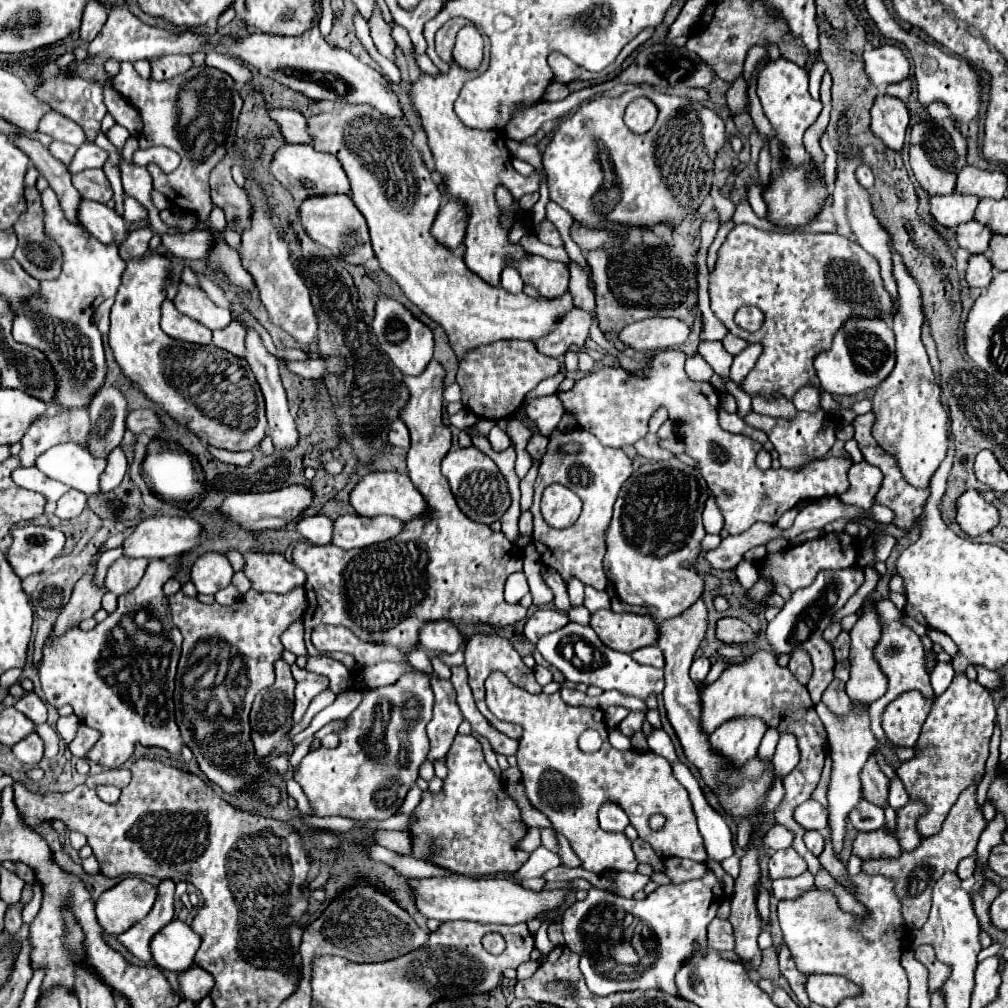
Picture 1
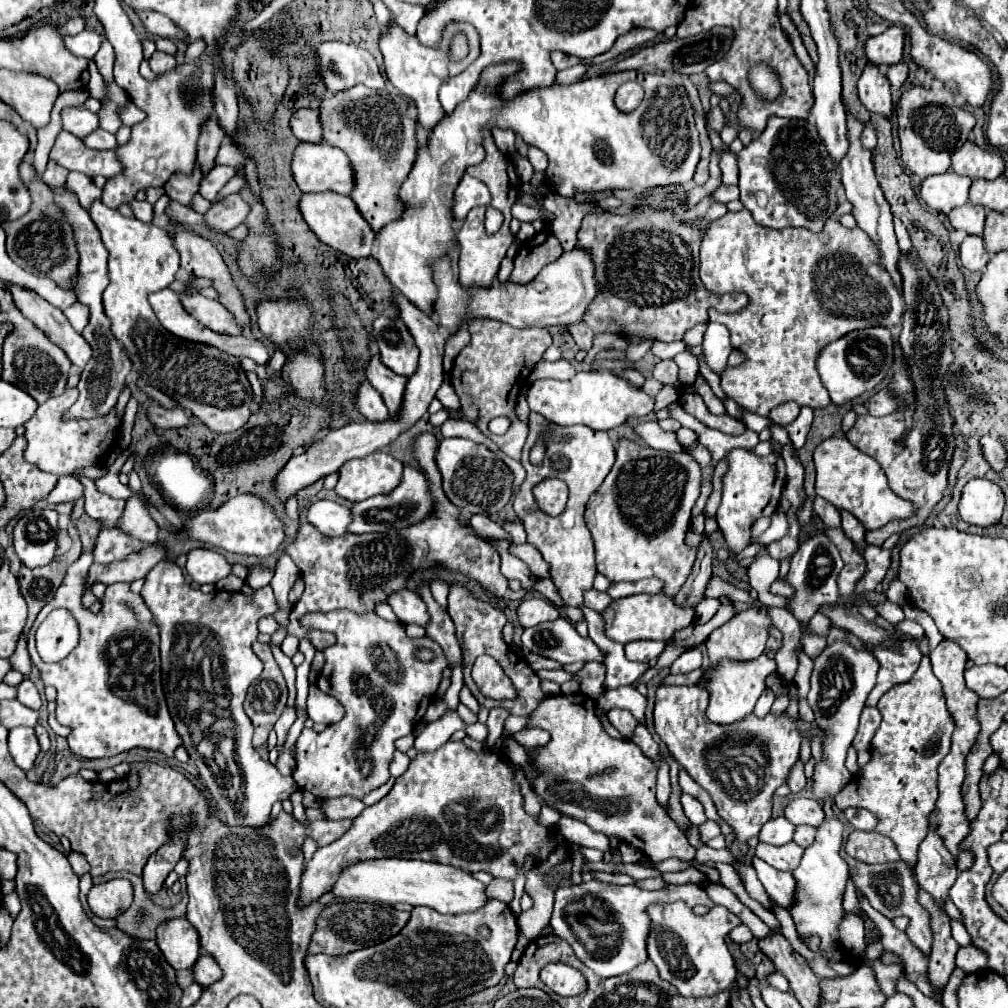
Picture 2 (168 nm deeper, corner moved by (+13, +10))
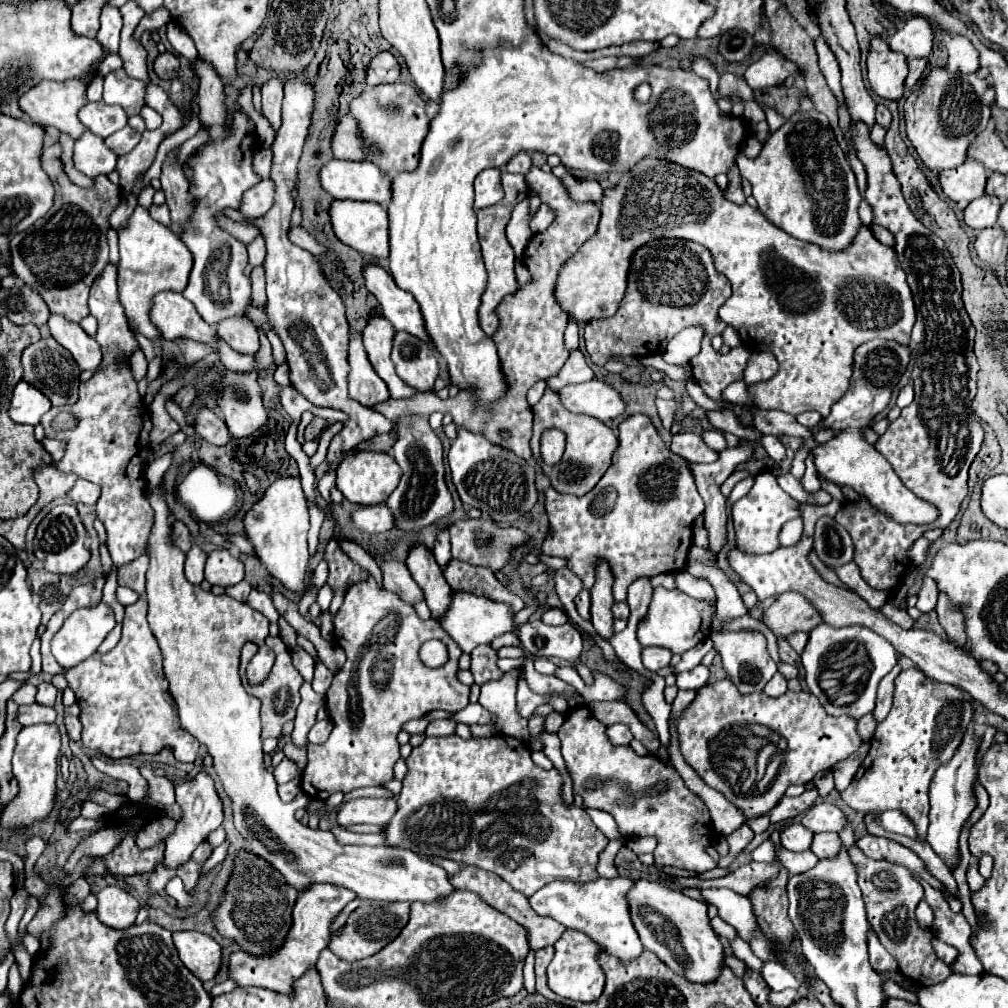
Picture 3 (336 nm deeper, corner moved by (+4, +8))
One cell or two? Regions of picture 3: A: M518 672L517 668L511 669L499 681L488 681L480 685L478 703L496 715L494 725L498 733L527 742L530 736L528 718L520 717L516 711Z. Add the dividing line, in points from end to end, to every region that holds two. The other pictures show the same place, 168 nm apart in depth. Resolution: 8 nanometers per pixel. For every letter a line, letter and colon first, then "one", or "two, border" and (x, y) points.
A: one

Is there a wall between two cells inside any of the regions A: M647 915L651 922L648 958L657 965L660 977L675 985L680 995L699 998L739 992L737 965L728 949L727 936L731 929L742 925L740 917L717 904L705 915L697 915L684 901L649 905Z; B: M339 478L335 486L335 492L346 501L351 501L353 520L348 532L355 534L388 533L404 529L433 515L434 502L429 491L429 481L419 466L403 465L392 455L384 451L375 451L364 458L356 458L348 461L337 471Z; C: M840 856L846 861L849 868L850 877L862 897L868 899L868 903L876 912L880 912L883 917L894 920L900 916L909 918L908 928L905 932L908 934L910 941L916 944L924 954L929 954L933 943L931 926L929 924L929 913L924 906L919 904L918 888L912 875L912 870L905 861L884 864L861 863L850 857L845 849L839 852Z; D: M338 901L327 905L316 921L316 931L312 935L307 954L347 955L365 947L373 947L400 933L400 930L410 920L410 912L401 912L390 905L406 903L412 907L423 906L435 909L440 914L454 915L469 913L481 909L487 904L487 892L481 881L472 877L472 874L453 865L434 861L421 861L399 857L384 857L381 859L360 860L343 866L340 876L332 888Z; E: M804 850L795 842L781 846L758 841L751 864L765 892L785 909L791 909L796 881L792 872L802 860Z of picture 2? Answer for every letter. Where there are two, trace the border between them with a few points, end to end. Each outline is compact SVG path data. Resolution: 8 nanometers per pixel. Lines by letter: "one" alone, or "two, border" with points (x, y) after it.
A: one
B: two, border (403, 465), (399, 483), (391, 491), (353, 503)
C: one
D: two, border (338, 900), (377, 901), (379, 903), (386, 903), (389, 906)
E: two, border (755, 854), (775, 868), (790, 872)

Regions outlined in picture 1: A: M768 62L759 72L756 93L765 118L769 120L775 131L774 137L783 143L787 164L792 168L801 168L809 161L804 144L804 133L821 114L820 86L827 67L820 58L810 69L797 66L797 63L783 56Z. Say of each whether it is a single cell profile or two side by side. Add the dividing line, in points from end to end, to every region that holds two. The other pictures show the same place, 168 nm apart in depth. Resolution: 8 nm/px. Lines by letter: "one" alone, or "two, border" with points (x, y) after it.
A: two, border (809, 69), (809, 94), (814, 99), (819, 100)

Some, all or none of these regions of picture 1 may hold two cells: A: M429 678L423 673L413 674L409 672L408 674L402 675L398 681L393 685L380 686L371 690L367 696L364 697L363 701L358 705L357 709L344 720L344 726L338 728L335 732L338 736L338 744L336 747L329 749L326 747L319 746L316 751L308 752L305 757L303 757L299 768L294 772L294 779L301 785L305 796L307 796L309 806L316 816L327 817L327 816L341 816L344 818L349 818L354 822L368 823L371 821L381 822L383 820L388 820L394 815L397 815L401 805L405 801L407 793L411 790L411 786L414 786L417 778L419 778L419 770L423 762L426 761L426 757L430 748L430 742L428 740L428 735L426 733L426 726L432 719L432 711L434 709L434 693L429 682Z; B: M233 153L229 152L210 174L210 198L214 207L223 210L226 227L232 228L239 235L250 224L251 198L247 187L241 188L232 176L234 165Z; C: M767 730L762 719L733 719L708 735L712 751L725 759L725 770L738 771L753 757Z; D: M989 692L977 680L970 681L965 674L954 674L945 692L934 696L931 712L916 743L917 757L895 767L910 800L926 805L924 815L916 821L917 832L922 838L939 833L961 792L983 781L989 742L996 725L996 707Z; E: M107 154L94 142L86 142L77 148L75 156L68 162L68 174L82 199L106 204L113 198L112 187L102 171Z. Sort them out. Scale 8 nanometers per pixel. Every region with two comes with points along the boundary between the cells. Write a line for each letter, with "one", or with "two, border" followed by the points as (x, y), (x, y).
A: one
B: one
C: one
D: one
E: two, border (101, 168), (85, 168), (71, 175)

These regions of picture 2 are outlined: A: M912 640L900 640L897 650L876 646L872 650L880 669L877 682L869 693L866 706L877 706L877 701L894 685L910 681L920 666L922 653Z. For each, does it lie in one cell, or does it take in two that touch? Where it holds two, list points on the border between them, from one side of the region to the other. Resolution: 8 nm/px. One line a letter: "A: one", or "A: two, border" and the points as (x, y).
A: one

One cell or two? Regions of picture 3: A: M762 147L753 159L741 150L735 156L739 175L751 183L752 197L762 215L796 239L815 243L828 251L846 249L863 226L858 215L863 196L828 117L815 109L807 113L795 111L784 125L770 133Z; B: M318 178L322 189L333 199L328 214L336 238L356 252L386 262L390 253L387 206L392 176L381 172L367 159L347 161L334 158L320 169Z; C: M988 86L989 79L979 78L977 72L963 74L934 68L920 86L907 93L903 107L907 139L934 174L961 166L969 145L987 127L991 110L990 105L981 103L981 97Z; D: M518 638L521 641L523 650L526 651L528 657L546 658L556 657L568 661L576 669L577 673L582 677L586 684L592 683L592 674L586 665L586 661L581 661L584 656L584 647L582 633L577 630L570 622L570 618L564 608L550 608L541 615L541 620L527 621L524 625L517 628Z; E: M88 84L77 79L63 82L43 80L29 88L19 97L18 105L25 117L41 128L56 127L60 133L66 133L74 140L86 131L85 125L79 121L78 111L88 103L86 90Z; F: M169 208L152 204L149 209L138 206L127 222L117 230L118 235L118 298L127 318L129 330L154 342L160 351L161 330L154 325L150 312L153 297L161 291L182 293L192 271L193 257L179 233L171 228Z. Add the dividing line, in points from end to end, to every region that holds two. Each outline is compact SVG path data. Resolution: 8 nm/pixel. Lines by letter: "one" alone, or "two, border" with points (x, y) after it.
A: one
B: two, border (333, 199), (371, 201), (386, 208)
C: one
D: two, border (541, 620), (551, 625), (569, 622)
E: one
F: two, border (148, 209), (148, 213), (152, 218), (170, 227)

